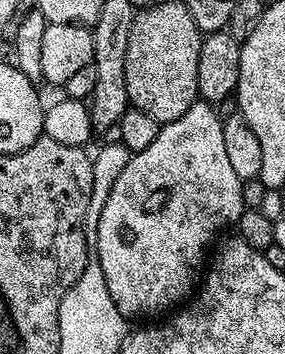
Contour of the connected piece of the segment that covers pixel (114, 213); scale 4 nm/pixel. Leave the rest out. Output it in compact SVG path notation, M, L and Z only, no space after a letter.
M196 102L187 112L180 114L180 118L161 125L156 142L152 142L148 150L131 155L128 166L124 166L120 178L116 178L116 186L112 186L112 194L108 194L108 202L104 202L104 210L100 210L96 225L96 259L100 270L104 270L108 294L112 294L116 310L120 310L127 321L134 322L137 316L169 313L175 306L181 305L195 291L208 253L223 235L221 232L229 224L230 227L237 225L242 217L244 207L241 190L244 180L242 176L238 177L234 169L234 160L226 145L226 132L222 129L218 111L215 105Z

